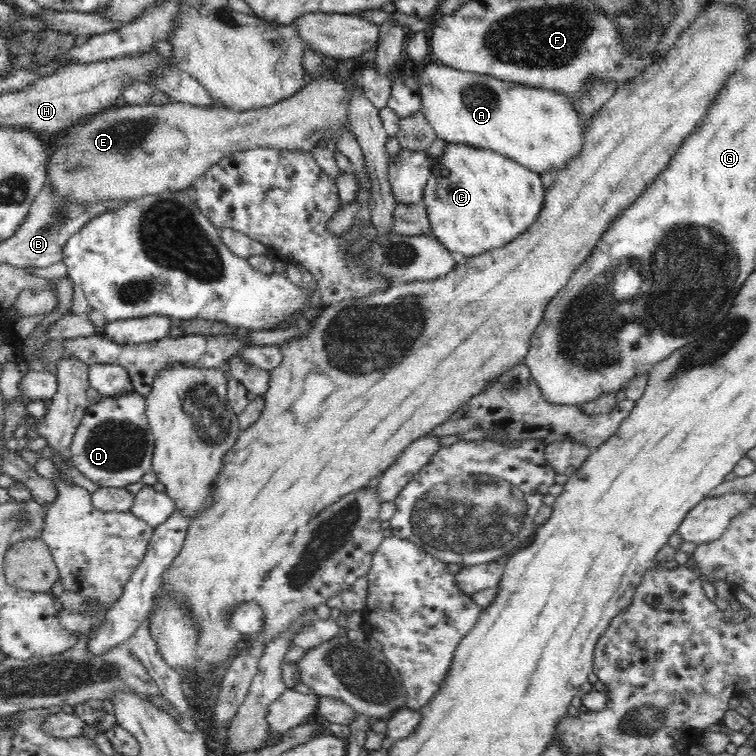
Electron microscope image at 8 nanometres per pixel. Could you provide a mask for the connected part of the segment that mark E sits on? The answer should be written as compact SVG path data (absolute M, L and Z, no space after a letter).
M309 79L306 86L294 94L260 110L246 112L230 111L225 107L200 107L189 103L170 102L166 105L124 106L117 110L107 109L82 124L63 132L62 140L56 144L58 150L50 150L46 185L52 185L58 195L72 203L98 203L108 199L134 199L163 192L187 190L208 168L216 166L222 157L240 152L248 147L272 147L282 150L302 149L311 151L315 146L335 146L342 129L350 129L349 84L345 80Z

